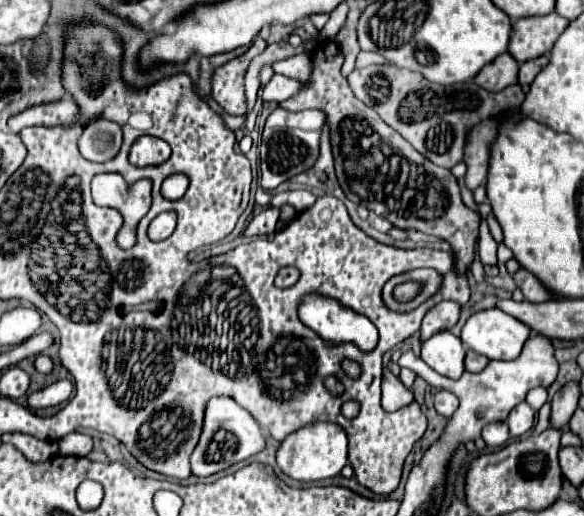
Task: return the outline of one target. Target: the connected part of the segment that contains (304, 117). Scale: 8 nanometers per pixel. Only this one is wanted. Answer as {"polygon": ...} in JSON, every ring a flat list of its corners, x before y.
{"polygon":[[274,109,266,119,266,127,262,133,260,145,260,187,266,191,274,191,286,179,310,169,318,157,318,139,324,127,324,113,318,109,290,113,286,109]]}

